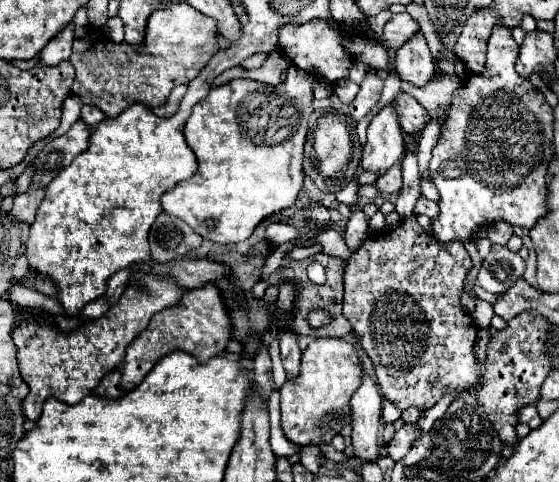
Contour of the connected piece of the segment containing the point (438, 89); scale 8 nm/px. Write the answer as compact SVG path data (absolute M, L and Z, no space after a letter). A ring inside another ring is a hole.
M436 74L426 86L422 88L410 88L410 84L402 84L402 90L414 96L426 110L430 120L444 120L448 116L454 88L458 88L462 78L458 74Z

